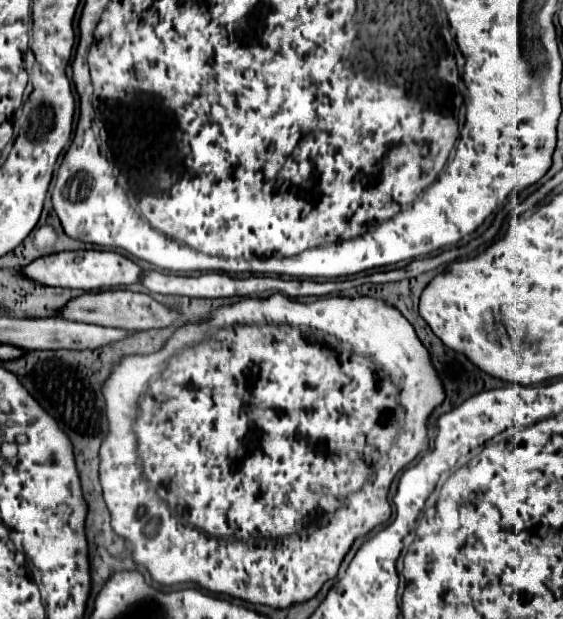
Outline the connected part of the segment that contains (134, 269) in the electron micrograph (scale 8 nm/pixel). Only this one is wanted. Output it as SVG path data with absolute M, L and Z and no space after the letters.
M62 251L48 257L40 257L32 261L30 265L22 267L22 271L36 279L38 283L46 283L50 287L70 287L70 289L82 289L82 291L102 291L102 289L114 289L114 287L128 287L134 283L140 283L144 277L144 269L130 261L128 257L116 253L116 251Z

